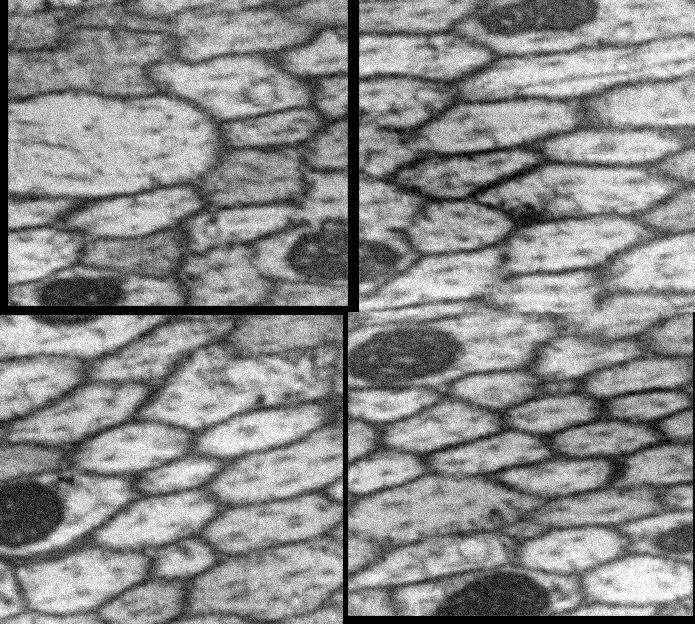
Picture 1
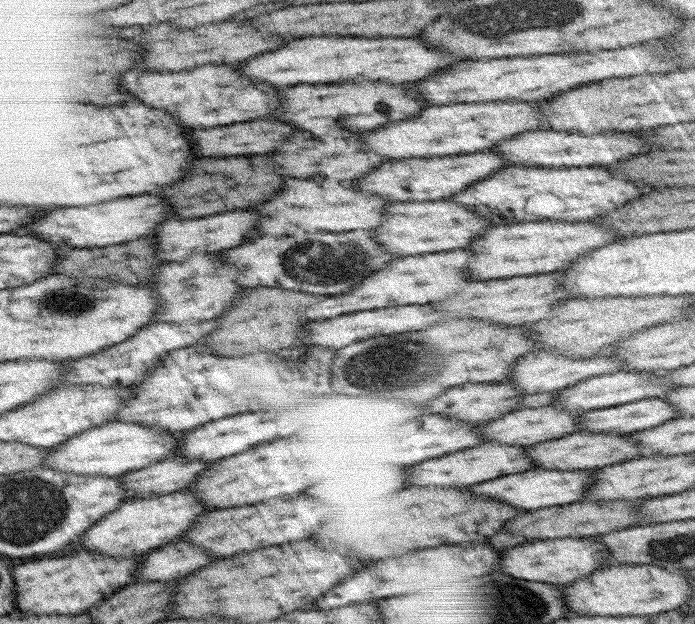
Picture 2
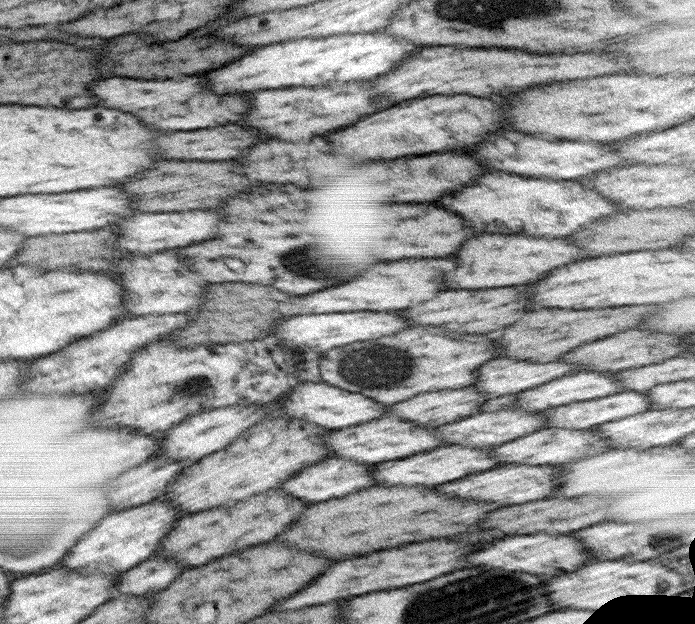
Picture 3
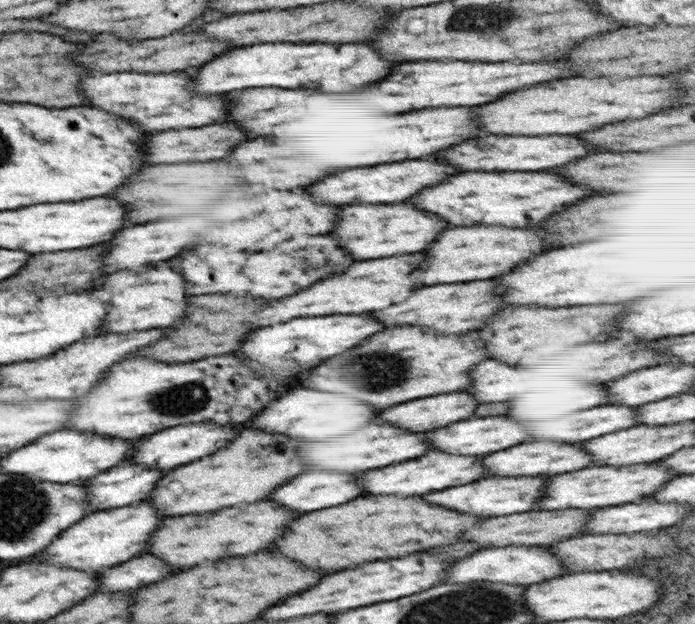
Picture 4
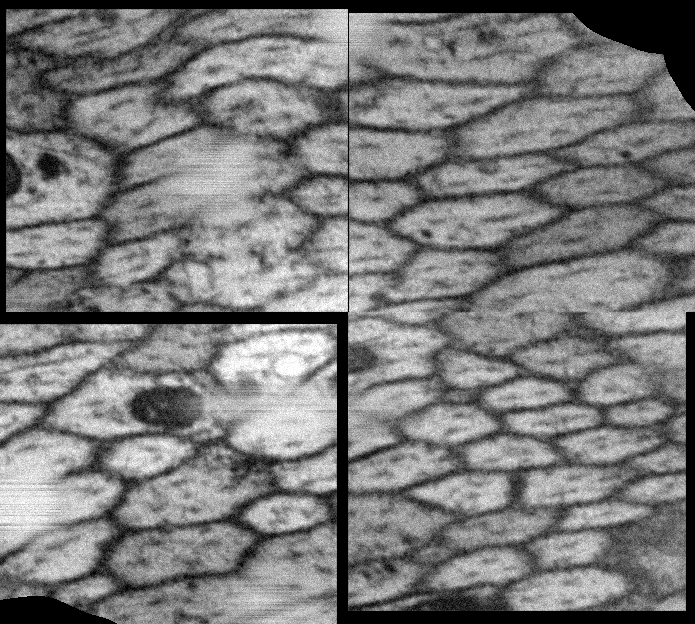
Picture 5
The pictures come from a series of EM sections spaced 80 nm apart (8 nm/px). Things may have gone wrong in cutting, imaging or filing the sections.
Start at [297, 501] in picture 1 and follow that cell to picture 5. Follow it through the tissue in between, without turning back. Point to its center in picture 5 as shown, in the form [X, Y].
[141, 558]

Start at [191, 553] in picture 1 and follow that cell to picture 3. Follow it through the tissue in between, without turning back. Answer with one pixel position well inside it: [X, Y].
[152, 575]

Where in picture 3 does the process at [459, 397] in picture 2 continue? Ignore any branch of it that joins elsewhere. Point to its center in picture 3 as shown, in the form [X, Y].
[435, 408]

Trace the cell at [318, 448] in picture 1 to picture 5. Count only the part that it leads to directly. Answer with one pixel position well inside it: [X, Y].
[216, 483]

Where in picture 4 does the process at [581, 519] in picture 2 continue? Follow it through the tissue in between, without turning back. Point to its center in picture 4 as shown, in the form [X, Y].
[545, 528]

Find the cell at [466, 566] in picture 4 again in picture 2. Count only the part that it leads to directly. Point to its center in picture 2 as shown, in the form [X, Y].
[563, 561]

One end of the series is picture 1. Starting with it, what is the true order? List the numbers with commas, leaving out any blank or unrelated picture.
1, 2, 3, 4, 5

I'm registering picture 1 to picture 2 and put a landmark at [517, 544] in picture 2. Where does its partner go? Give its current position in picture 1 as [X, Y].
[515, 536]

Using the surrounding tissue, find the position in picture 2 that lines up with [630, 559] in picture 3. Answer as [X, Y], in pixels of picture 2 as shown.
[626, 567]

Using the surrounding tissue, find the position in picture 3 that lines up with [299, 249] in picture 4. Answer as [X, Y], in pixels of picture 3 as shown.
[297, 249]

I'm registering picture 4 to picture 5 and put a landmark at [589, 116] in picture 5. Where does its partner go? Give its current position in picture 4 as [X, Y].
[588, 102]

